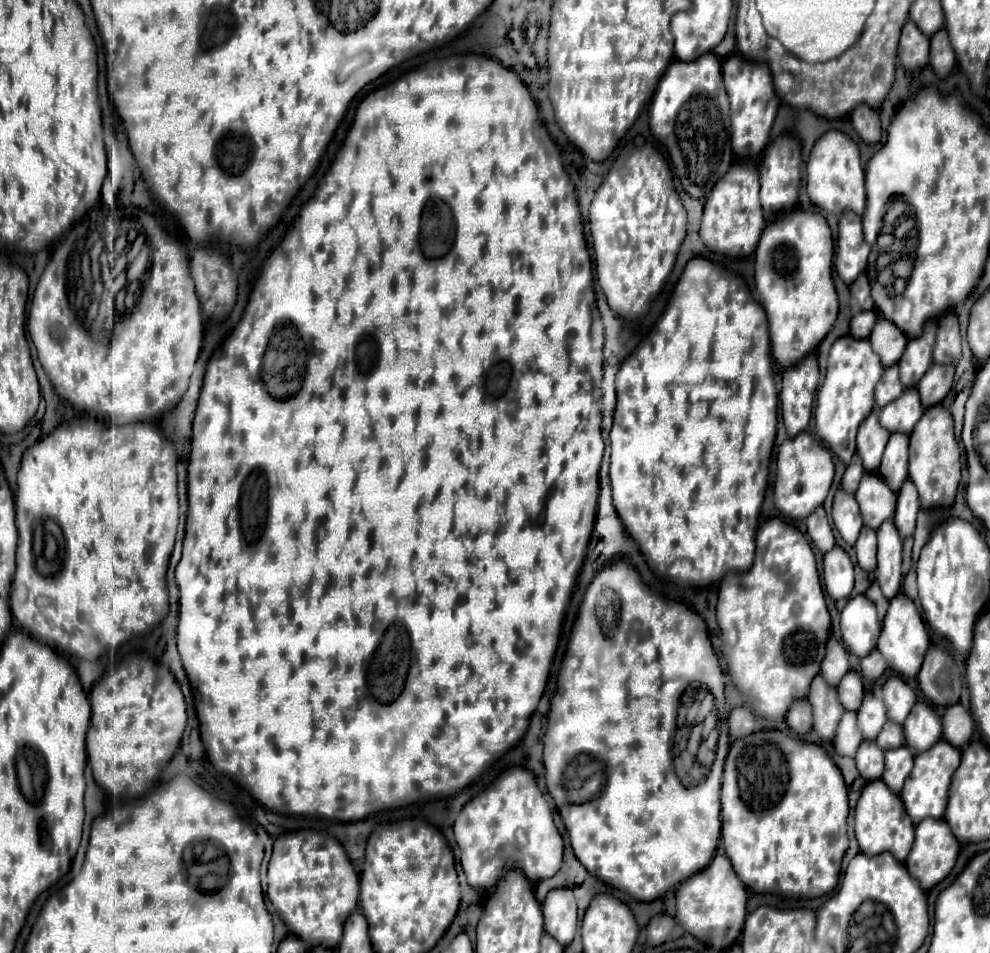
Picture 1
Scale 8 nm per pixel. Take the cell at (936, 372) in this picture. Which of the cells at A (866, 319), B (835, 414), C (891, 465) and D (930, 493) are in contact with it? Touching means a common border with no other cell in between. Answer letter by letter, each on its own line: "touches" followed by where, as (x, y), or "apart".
A: apart
B: apart
C: apart
D: touches (934, 406)

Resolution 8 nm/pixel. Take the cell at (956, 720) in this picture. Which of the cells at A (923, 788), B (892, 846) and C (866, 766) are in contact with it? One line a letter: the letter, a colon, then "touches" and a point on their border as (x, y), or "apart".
A: touches (950, 744)
B: apart
C: apart

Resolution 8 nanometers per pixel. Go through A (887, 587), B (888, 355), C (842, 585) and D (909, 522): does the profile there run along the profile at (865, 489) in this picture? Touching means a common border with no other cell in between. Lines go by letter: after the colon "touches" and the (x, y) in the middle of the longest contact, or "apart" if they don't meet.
A: touches (884, 523)
B: apart
C: apart
D: touches (895, 506)

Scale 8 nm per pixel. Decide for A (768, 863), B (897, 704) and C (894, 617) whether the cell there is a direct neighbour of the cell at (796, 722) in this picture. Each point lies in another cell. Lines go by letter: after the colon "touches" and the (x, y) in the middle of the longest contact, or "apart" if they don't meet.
A: touches (793, 733)
B: apart
C: apart

